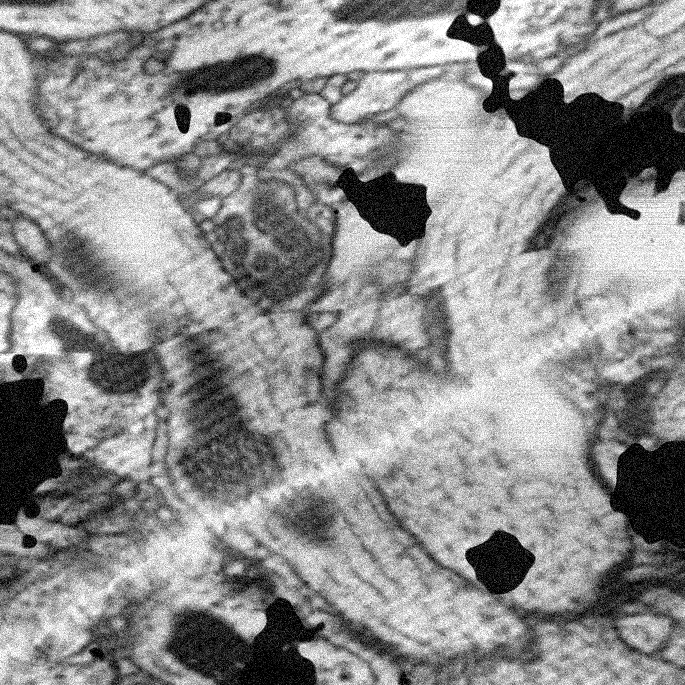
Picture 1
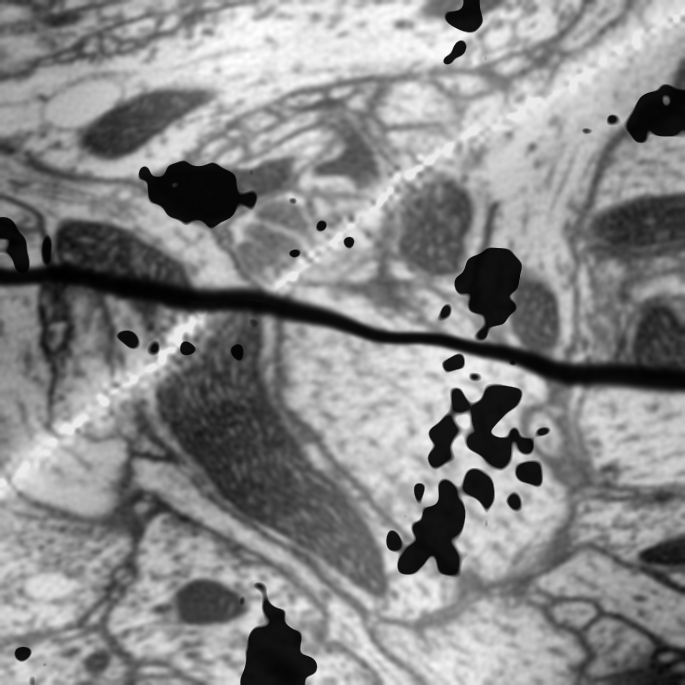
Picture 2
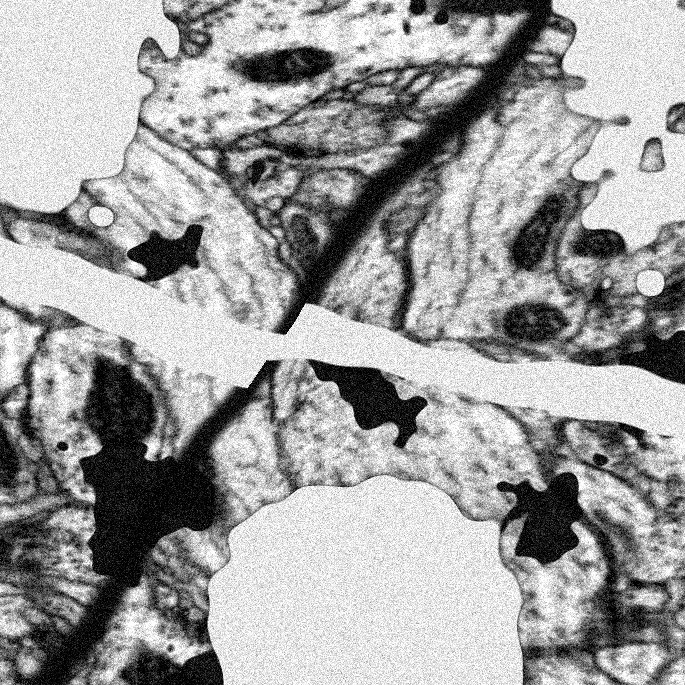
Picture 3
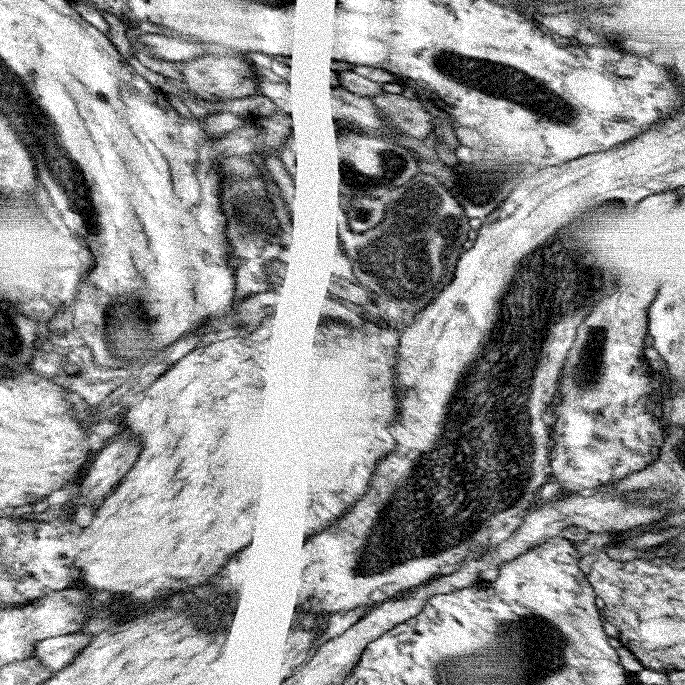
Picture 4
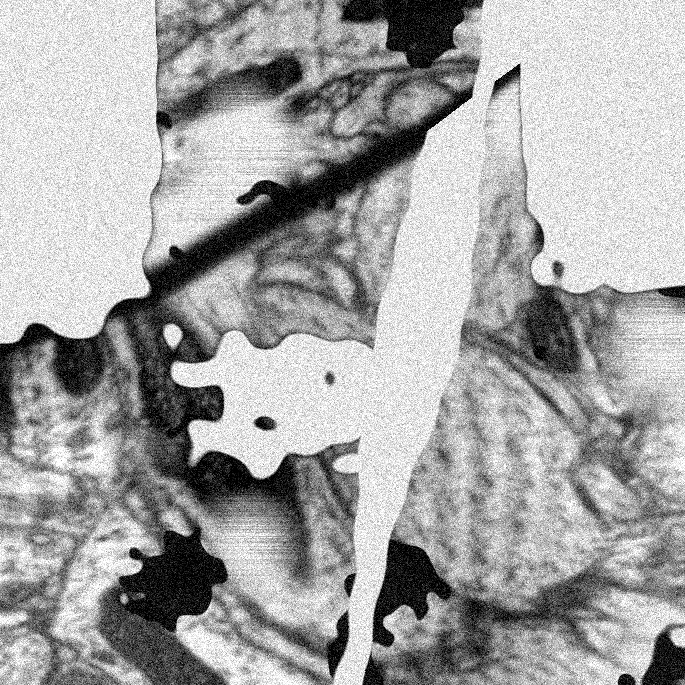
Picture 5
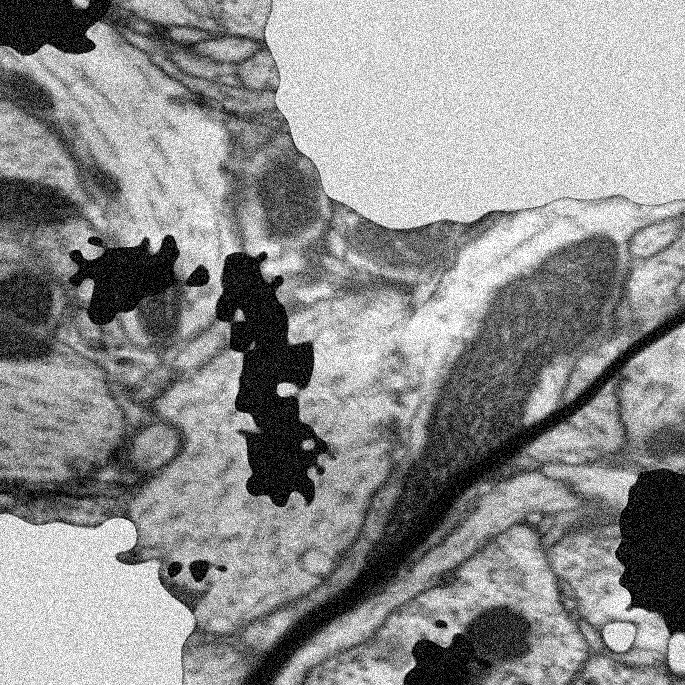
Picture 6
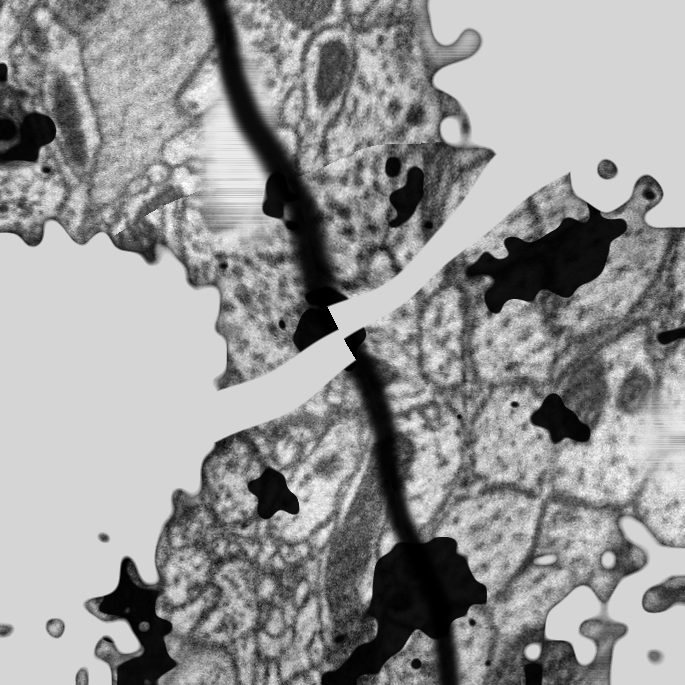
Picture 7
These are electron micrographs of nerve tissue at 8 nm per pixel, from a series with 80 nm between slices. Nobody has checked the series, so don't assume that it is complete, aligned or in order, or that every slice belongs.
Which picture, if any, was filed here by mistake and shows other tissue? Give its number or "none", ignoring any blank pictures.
7

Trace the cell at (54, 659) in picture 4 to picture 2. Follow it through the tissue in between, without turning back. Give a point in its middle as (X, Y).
(580, 614)

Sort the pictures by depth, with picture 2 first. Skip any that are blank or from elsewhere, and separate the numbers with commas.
2, 6, 4, 5, 1, 3

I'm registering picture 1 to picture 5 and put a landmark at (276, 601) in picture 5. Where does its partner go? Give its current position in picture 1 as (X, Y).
(342, 595)

